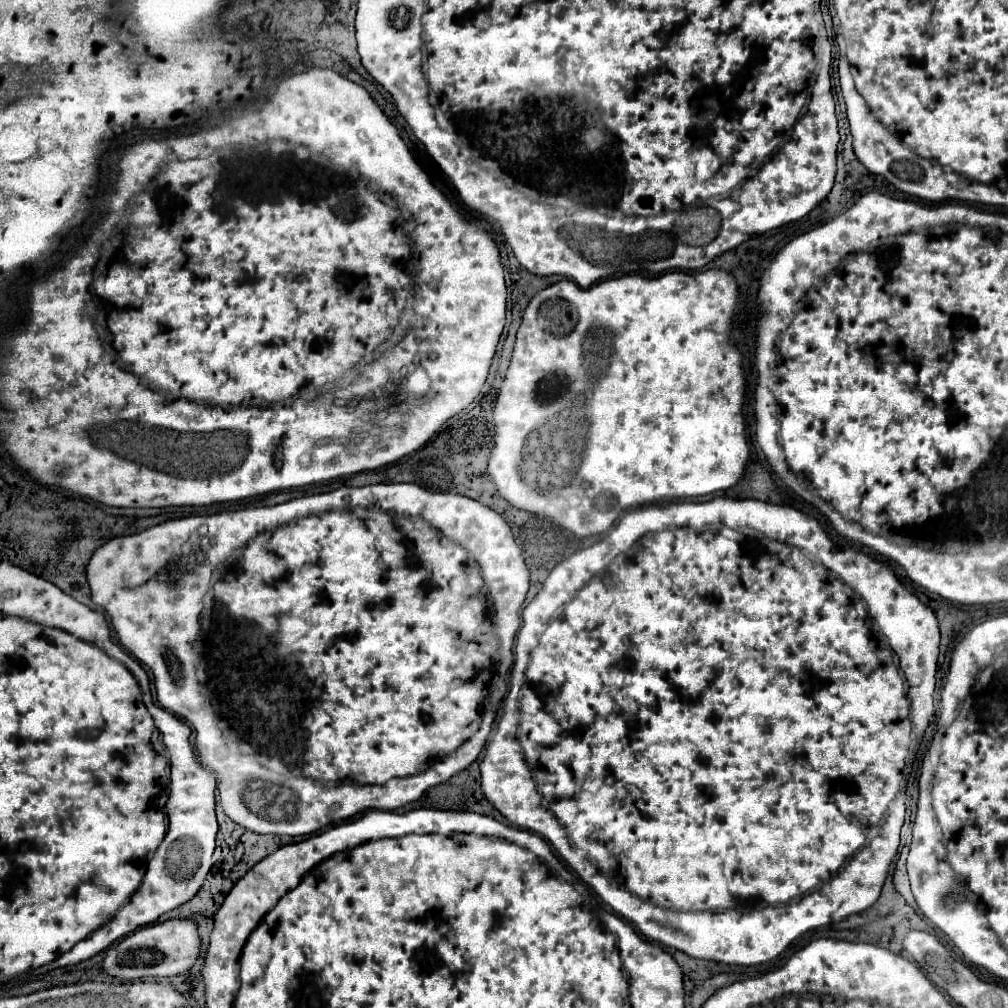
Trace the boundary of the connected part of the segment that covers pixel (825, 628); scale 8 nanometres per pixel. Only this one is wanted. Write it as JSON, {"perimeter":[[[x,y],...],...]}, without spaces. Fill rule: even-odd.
{"perimeter":[[[713,498],[709,502],[671,501],[663,505],[652,504],[627,511],[629,512],[621,514],[619,522],[614,523],[615,526],[611,530],[599,534],[599,542],[559,562],[547,576],[535,600],[525,606],[523,626],[517,632],[511,688],[503,702],[503,714],[497,722],[497,730],[491,742],[487,744],[485,756],[479,764],[481,790],[485,798],[509,822],[513,822],[519,828],[531,830],[541,838],[547,838],[547,842],[557,850],[557,854],[563,858],[566,865],[569,864],[581,877],[580,879],[597,892],[605,904],[609,904],[615,910],[615,914],[635,924],[643,936],[657,940],[669,948],[681,950],[691,958],[739,966],[763,964],[777,958],[797,936],[805,934],[807,930],[841,922],[843,918],[863,912],[877,902],[881,886],[887,878],[889,864],[899,848],[899,834],[905,818],[906,786],[912,770],[910,768],[913,767],[922,742],[922,739],[919,740],[914,734],[913,725],[922,736],[934,715],[933,690],[939,656],[937,618],[933,610],[927,608],[915,594],[911,594],[893,576],[889,568],[885,568],[885,565],[871,560],[861,552],[855,552],[852,548],[839,549],[825,536],[823,528],[815,518],[791,506],[779,506],[763,500]],[[891,649],[897,652],[901,670],[905,672],[909,684],[909,700],[906,693],[903,694],[903,680],[893,662]],[[637,896],[661,908],[653,912],[653,908],[649,908],[649,904],[639,900]],[[737,907],[763,908],[763,910],[723,912]]]}

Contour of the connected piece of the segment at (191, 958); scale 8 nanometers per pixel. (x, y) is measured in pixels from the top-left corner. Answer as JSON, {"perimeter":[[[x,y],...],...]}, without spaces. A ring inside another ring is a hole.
{"perimeter":[[[171,918],[163,924],[145,926],[137,932],[125,936],[121,942],[117,942],[113,948],[105,952],[103,960],[103,972],[125,982],[143,980],[143,978],[169,978],[187,972],[193,962],[199,958],[199,932],[197,924],[191,920],[179,920]]]}

